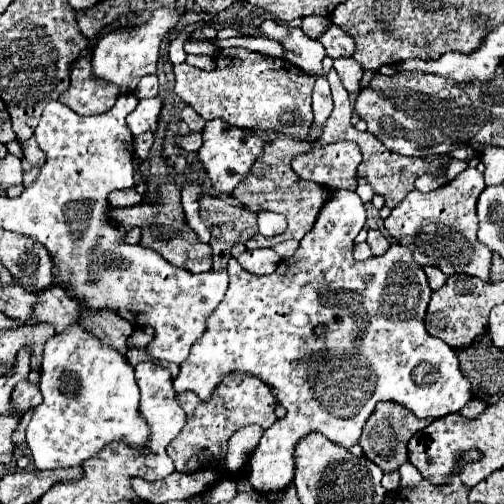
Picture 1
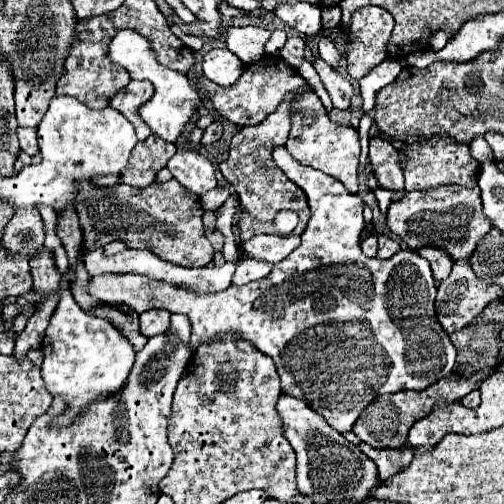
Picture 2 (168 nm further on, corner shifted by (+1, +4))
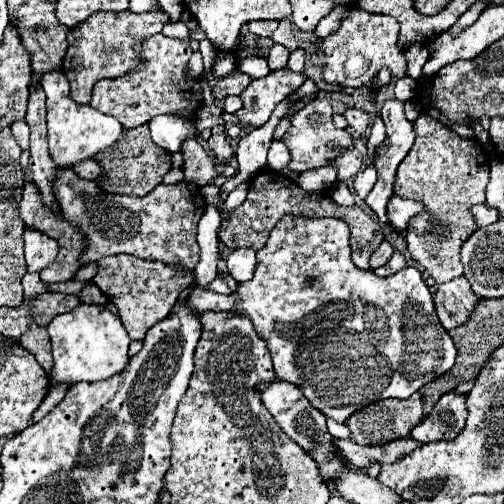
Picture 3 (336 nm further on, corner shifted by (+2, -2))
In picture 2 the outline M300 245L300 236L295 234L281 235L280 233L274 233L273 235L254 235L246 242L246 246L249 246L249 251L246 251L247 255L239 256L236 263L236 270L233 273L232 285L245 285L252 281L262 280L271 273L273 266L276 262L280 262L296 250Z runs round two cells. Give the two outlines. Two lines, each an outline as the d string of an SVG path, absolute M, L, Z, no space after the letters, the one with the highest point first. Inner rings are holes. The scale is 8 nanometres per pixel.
M295 234L254 235L246 242L246 246L249 246L249 251L246 251L246 254L266 262L272 262L275 265L276 262L287 258L299 245L300 236Z
M251 255L239 256L236 270L233 273L232 285L245 285L252 281L262 280L273 270L272 262L266 262Z

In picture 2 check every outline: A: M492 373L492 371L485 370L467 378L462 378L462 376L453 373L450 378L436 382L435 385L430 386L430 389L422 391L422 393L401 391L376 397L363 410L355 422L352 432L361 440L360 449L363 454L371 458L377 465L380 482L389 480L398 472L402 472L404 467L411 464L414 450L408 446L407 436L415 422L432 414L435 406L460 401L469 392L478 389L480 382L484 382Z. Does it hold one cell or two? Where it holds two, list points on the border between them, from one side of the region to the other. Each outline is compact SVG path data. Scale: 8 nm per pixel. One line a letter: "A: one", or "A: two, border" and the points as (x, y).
A: two, border (362, 443), (367, 443), (377, 448), (393, 449), (401, 449), (407, 445)

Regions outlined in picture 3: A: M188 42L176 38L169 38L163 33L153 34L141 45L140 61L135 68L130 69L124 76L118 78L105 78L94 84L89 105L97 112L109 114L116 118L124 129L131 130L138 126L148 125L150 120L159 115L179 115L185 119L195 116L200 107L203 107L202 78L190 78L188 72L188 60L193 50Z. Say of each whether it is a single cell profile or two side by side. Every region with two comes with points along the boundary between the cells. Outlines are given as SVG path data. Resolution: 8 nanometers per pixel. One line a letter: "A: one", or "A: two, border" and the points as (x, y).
A: one

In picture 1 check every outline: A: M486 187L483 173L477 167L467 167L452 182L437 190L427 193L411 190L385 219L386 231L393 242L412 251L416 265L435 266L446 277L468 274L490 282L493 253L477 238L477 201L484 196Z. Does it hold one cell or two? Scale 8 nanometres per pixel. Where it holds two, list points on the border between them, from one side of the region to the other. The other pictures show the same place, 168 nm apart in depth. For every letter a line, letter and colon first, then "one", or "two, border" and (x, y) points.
A: one

